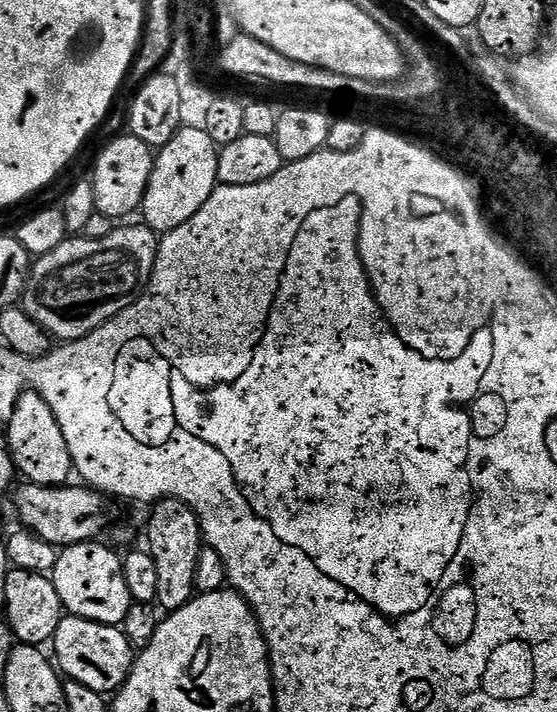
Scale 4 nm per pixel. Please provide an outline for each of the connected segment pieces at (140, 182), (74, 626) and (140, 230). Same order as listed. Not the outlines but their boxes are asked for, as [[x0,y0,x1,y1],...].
[[90,134,154,222],[50,615,134,694],[22,222,160,342]]

